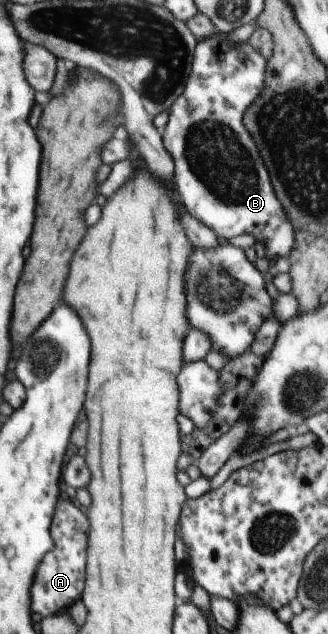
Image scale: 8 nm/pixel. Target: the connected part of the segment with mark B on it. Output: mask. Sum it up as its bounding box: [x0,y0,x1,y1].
[163,32,295,259]

